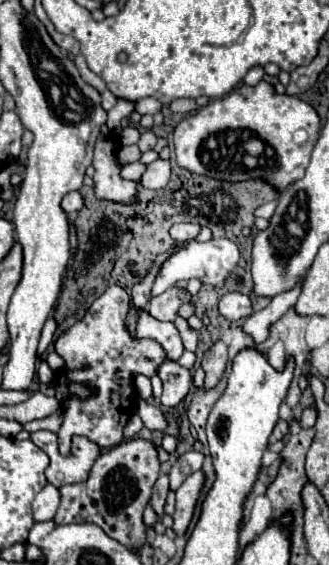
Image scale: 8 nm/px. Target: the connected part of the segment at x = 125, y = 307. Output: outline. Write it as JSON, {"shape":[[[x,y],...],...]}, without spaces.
{"shape":[[[113,285],[89,307],[87,315],[73,327],[65,329],[55,339],[55,351],[63,357],[63,375],[69,383],[85,383],[93,393],[85,399],[69,395],[63,399],[63,423],[57,431],[59,453],[71,455],[71,439],[75,435],[87,437],[101,449],[115,447],[123,441],[123,427],[137,413],[135,377],[153,377],[159,373],[161,363],[167,361],[163,347],[153,339],[133,337],[125,325],[131,309],[131,297],[125,289]]]}

